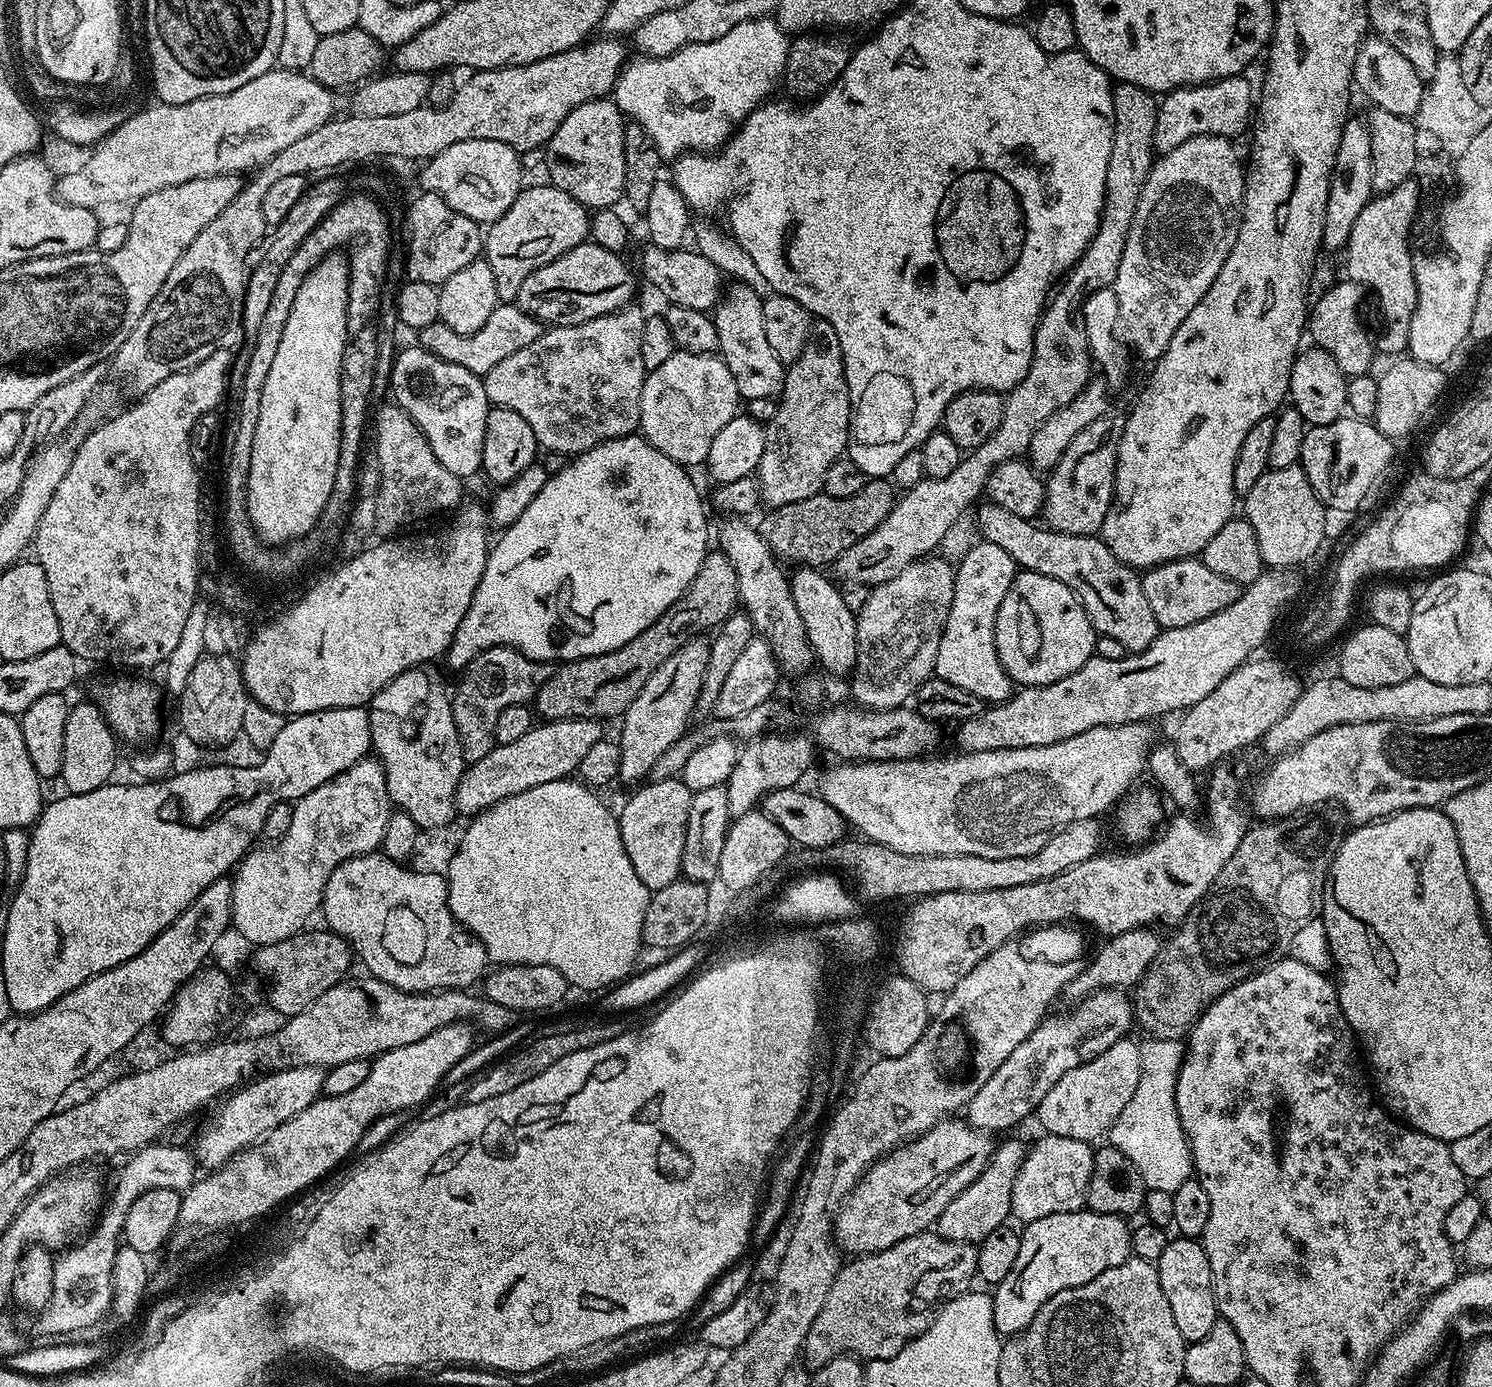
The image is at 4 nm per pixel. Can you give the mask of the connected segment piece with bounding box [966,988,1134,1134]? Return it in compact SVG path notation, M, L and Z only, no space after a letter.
M1101 988L1075 1005L1073 1012L1061 1016L1049 1015L1017 1046L1014 1054L986 1078L986 1082L972 1095L966 1105L966 1119L979 1132L997 1134L1020 1124L1037 1111L1039 1103L1050 1088L1068 1070L1082 1066L1100 1052L1110 1050L1119 1040L1129 1035L1128 1027L1134 1024L1134 1004L1123 991Z

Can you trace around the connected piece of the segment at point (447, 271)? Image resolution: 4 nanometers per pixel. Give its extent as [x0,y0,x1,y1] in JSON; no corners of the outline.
[404,191,482,286]

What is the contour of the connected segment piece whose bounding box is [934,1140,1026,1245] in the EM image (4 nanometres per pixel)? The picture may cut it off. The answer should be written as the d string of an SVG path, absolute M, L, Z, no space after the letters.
M1004 1140L995 1145L992 1158L988 1165L942 1210L942 1214L935 1222L934 1228L939 1236L954 1242L979 1245L994 1230L1005 1227L1012 1216L1012 1191L1014 1190L1014 1178L1018 1178L1018 1170L1024 1161L1026 1144L1020 1140Z

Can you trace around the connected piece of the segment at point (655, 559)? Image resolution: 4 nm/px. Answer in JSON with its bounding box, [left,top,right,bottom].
[446,434,710,670]

